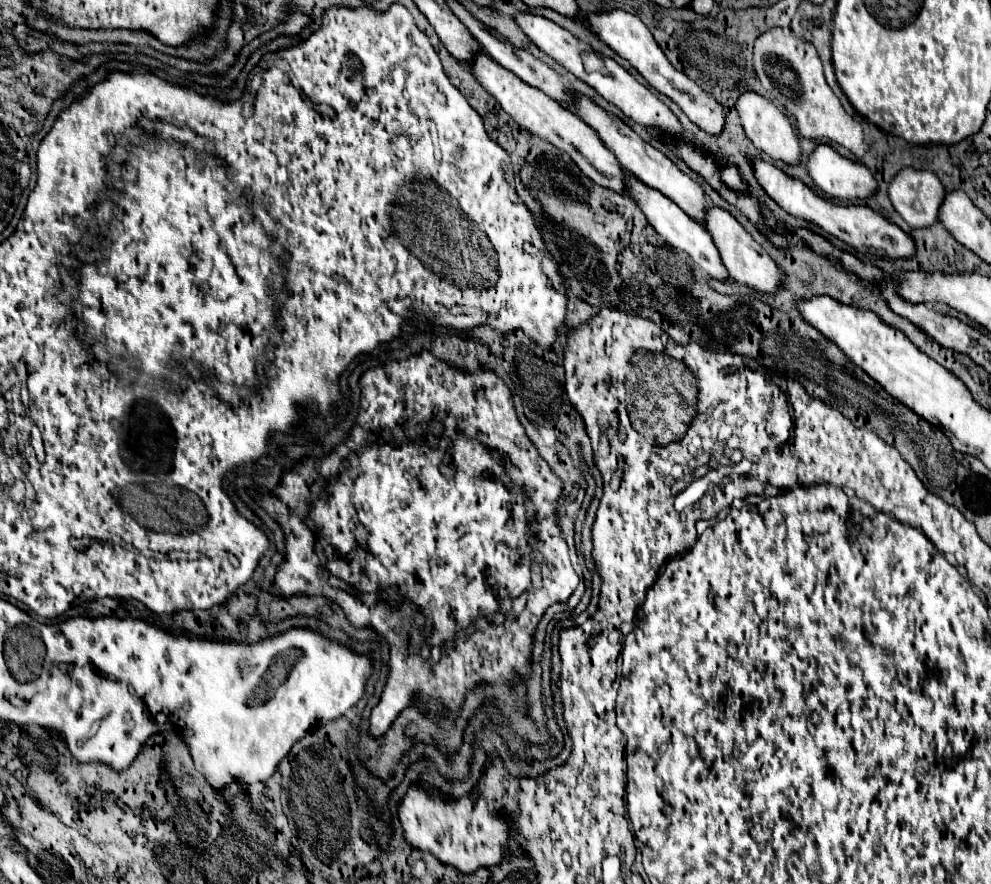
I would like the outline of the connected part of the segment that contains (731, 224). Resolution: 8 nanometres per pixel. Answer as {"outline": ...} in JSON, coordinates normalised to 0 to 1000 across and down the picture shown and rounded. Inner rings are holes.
{"outline":[[[720,231],[714,233],[714,247],[710,247],[710,258],[714,260],[714,265],[723,274],[727,292],[729,292],[735,310],[743,319],[755,321],[755,324],[763,326],[765,330],[783,330],[783,326],[787,324],[787,317],[789,317],[789,310],[787,310],[785,301],[767,281],[767,276],[747,256],[747,251],[735,238],[731,238],[727,233],[720,233]]]}

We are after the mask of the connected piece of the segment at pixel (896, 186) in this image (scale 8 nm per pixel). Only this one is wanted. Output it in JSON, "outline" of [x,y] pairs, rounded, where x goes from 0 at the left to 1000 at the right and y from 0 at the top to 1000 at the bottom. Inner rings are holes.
{"outline":[[[910,190],[896,206],[900,233],[920,258],[934,258],[947,249],[953,215],[955,213],[940,195],[922,190]]]}

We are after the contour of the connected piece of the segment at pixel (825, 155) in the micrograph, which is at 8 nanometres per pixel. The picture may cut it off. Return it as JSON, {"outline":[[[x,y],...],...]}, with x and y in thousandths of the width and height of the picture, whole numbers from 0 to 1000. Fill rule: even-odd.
{"outline":[[[825,163],[817,172],[813,192],[821,210],[825,210],[840,226],[876,224],[886,210],[880,195],[872,186],[848,176],[836,163]]]}

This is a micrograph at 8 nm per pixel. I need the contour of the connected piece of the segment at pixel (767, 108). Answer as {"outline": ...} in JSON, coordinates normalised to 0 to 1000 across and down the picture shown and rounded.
{"outline":[[[751,104],[751,106],[745,109],[745,113],[741,118],[741,124],[747,133],[747,140],[753,149],[753,154],[759,158],[759,163],[767,172],[771,172],[779,181],[791,181],[795,186],[809,183],[807,163],[805,163],[805,156],[803,156],[803,149],[799,145],[797,136],[777,113],[773,113],[771,109],[767,109],[763,104]]]}

